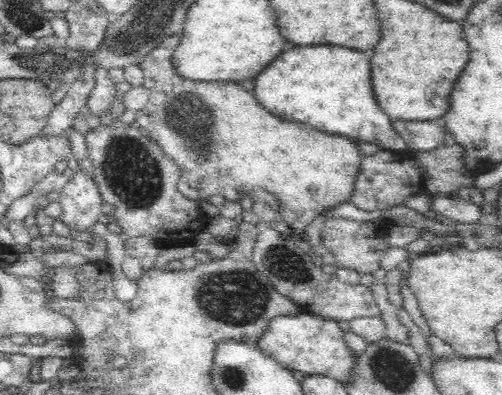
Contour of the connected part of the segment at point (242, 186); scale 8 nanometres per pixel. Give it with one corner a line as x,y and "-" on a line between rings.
177,33
167,38
164,38
163,42
160,42
160,46
154,48
139,65
143,71
143,86
150,90
149,101
144,105
144,108
137,112
135,117
140,129
146,130
150,134
150,139
154,140
162,151
162,155
166,155
178,168
179,179
177,180
177,189
179,194
184,198
191,201
200,202
207,200
211,194
221,194
225,199
238,202
242,198
252,198
252,194
256,190
262,190
262,192
268,192
272,194
272,198
276,200
278,204
277,213
287,222
287,225
293,230
294,234
300,234
302,237
306,234
306,228
312,224
314,218
318,218
320,214
324,214
326,210
332,210
332,208
338,208
340,204
344,202
350,203
350,198
354,190
356,190
356,182
358,180
358,174
360,174
360,166
362,166
362,159
365,158
364,154
360,152
357,142
351,141
350,138
342,137
339,135
328,134
318,132
315,128
308,125
300,124
299,122
288,122
281,118
276,118
273,114
270,114
266,109
262,108
262,105
255,99
253,92
244,89
241,85
236,83
202,83
191,82
181,78
174,69
172,57
174,52
178,49
180,43
181,34

